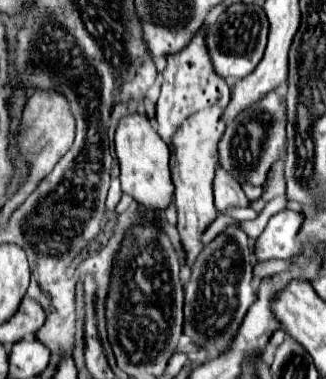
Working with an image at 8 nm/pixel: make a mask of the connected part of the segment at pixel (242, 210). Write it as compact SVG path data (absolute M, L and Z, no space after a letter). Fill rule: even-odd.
M229 207L225 211L225 215L237 219L237 221L247 221L247 219L255 219L257 217L257 213L251 207Z

